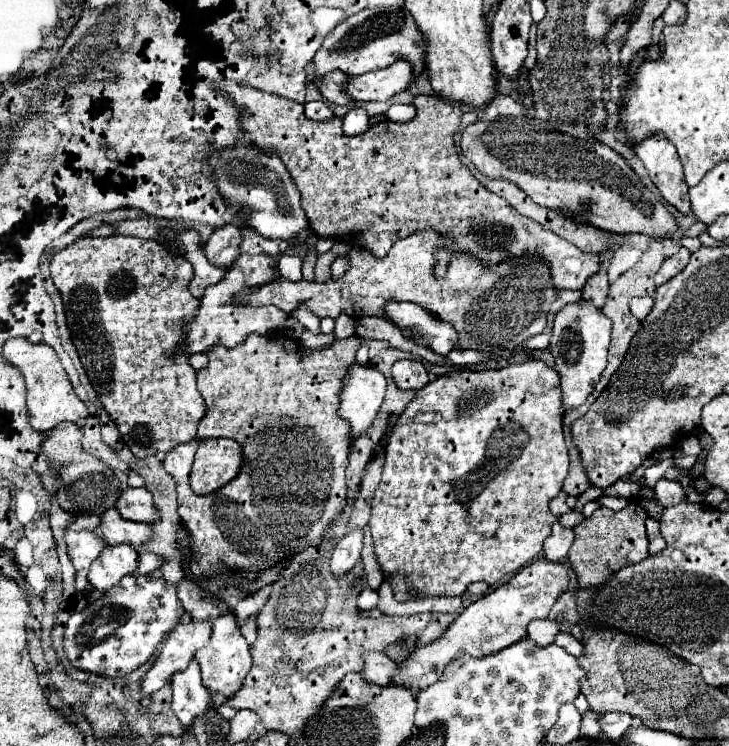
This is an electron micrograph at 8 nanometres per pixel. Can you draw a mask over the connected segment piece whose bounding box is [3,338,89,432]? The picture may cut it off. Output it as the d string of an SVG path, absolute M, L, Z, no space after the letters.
M11 338L3 346L3 354L25 376L27 410L29 410L31 426L35 426L35 430L49 432L61 422L79 422L81 418L89 416L87 404L75 394L73 384L71 384L67 372L63 370L57 352L49 344L33 344L27 338Z

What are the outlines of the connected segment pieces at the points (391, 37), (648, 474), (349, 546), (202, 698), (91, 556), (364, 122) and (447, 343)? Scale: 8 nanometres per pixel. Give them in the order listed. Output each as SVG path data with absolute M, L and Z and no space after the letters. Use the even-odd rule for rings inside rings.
M365 8L355 16L349 16L343 24L339 24L331 36L325 38L323 46L317 50L313 58L315 80L323 80L333 70L343 70L349 76L359 76L365 72L375 72L391 66L397 58L405 58L413 62L417 74L425 70L425 56L421 54L421 34L417 34L417 26L411 14L403 8Z
M673 458L665 459L658 464L648 467L644 472L646 485L650 488L654 488L656 483L664 478L665 471L673 467Z
M355 528L349 530L335 546L331 556L331 570L337 576L347 574L359 560L361 560L361 548L363 548L363 530Z
M193 660L185 670L173 674L173 712L181 720L181 724L189 730L195 716L201 716L211 702L211 694L201 680L201 670L197 660Z
M69 530L65 534L65 542L69 558L77 568L77 590L85 590L89 584L87 580L89 568L101 556L101 550L107 548L107 542L93 530L81 530L81 532Z
M354 107L349 110L345 118L343 118L343 132L353 136L353 134L361 134L361 130L369 128L369 115L365 109Z
M385 302L385 314L389 324L397 326L407 338L423 338L435 354L449 354L459 344L455 326L429 314L415 302Z

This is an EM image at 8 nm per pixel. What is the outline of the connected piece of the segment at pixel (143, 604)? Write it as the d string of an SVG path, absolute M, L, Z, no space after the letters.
M125 576L117 590L101 592L83 612L73 614L65 624L65 652L75 668L123 678L147 662L163 638L181 622L185 608L177 598L175 586L161 576Z

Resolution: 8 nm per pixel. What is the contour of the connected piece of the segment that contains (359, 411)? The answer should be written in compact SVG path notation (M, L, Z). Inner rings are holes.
M353 362L343 380L339 416L351 424L351 436L361 436L383 404L387 378L371 364Z

